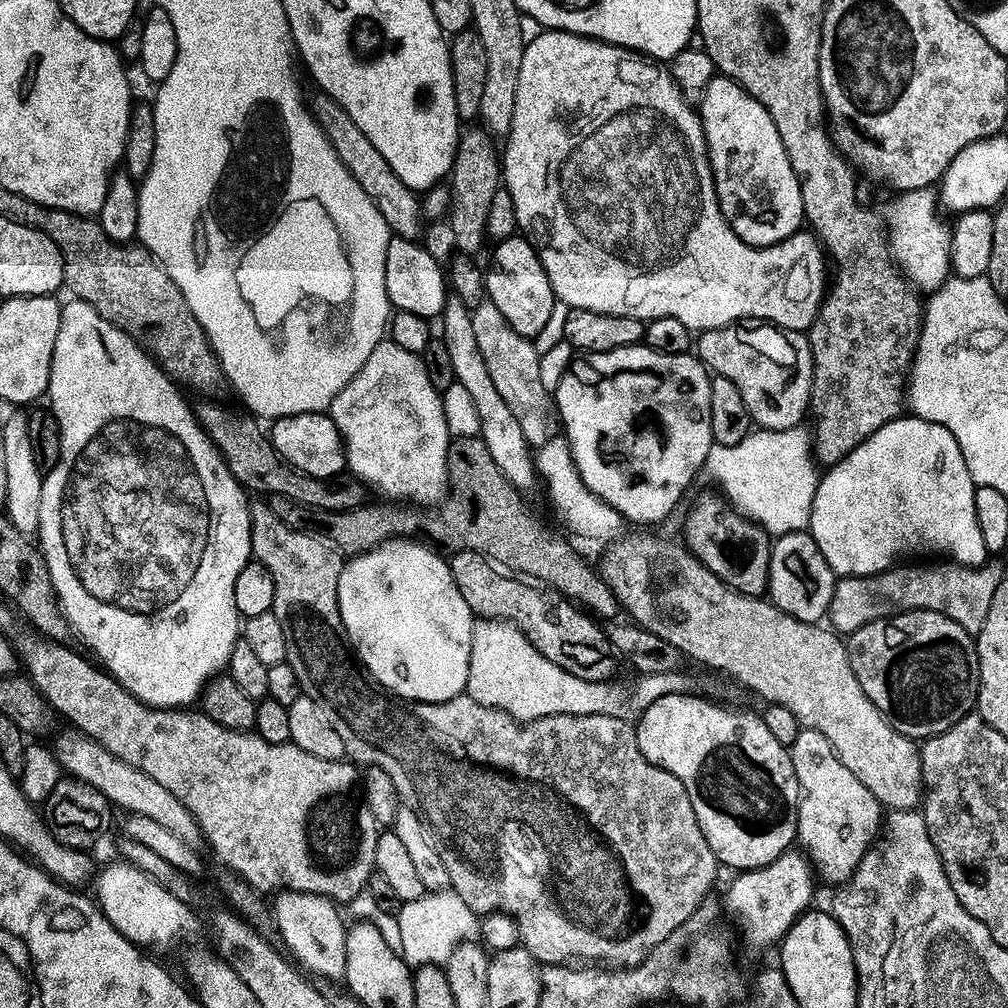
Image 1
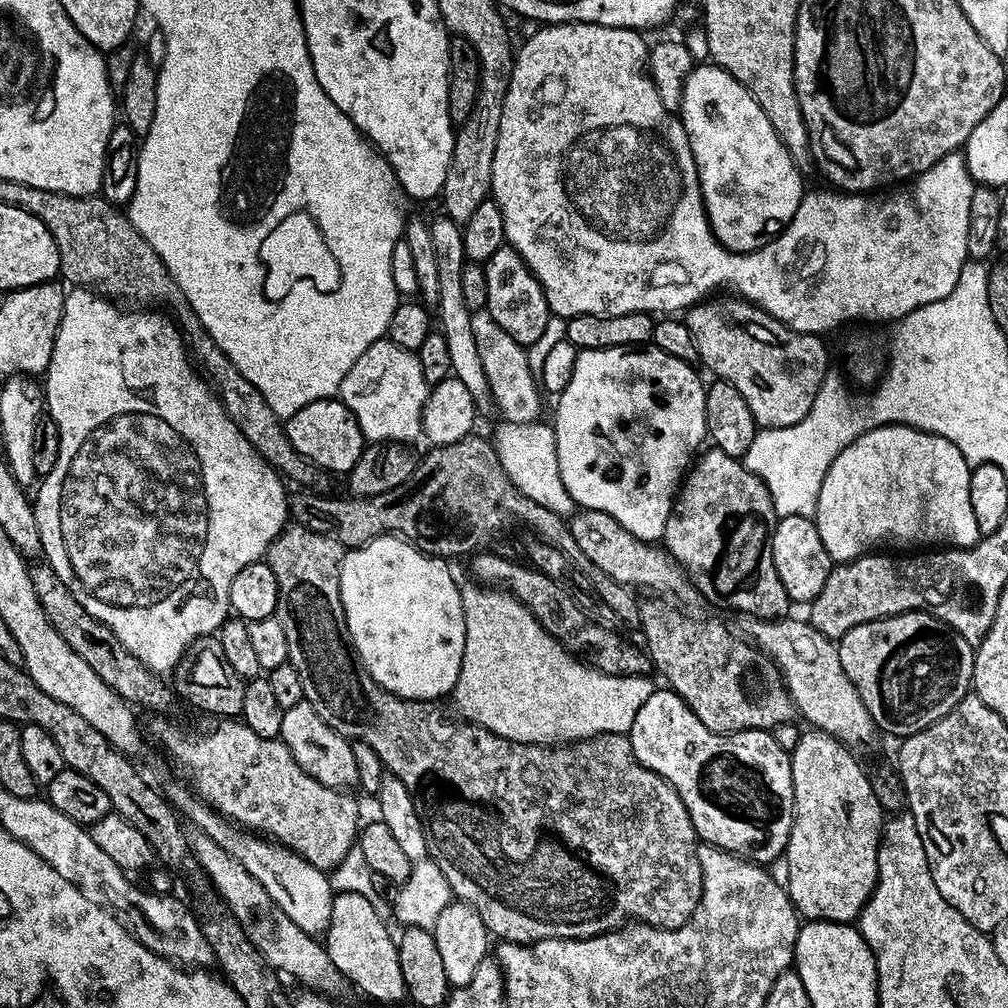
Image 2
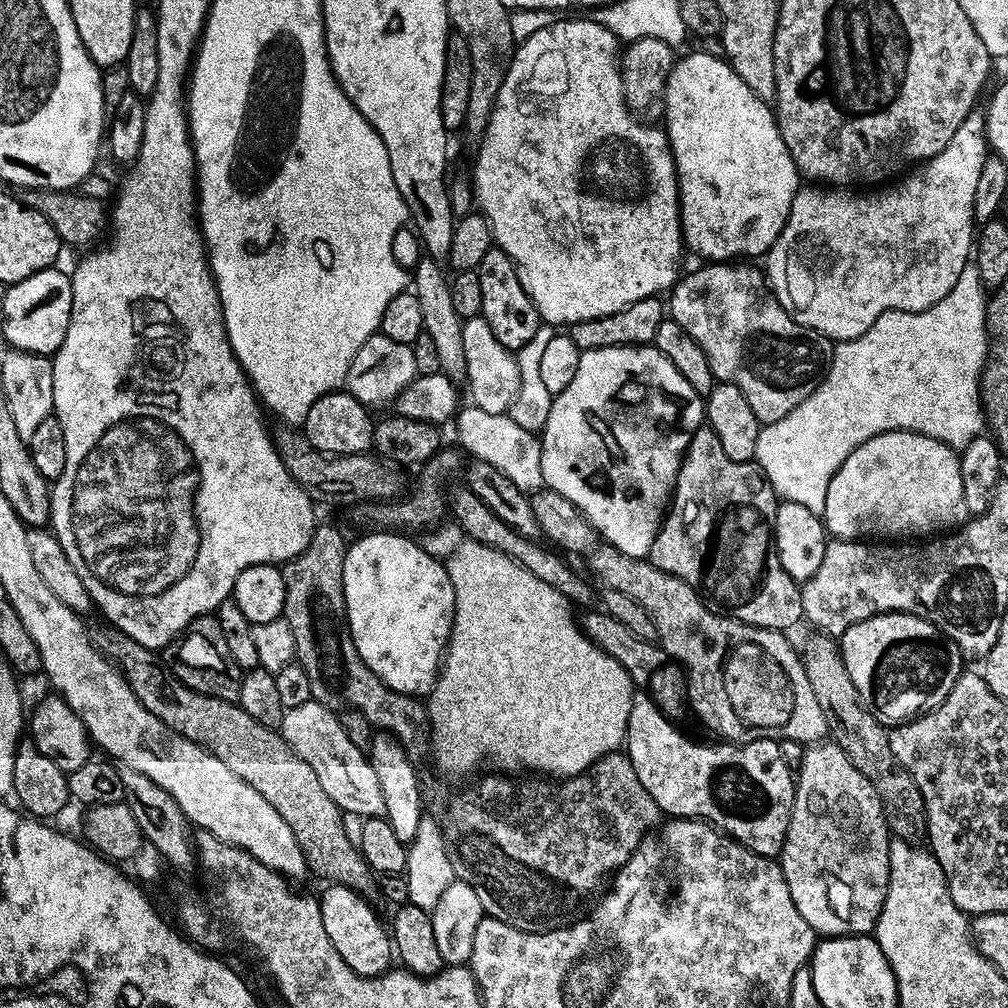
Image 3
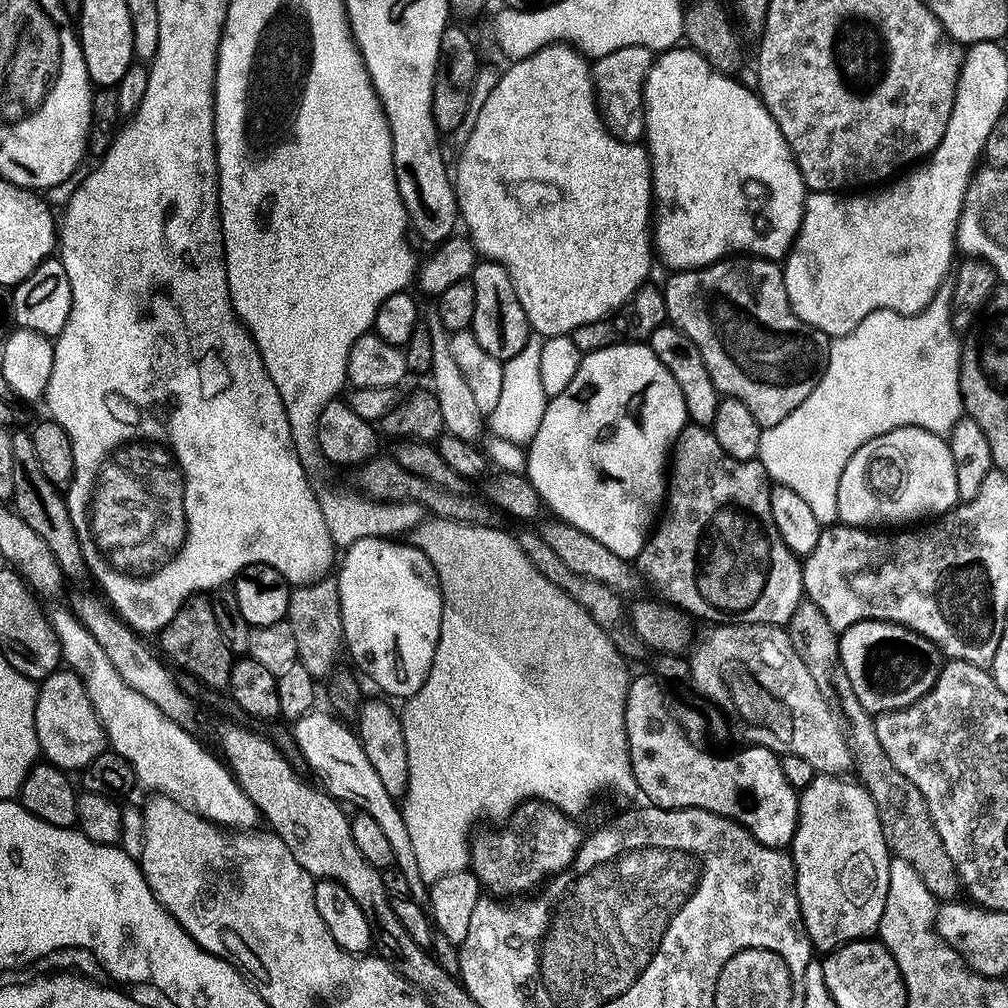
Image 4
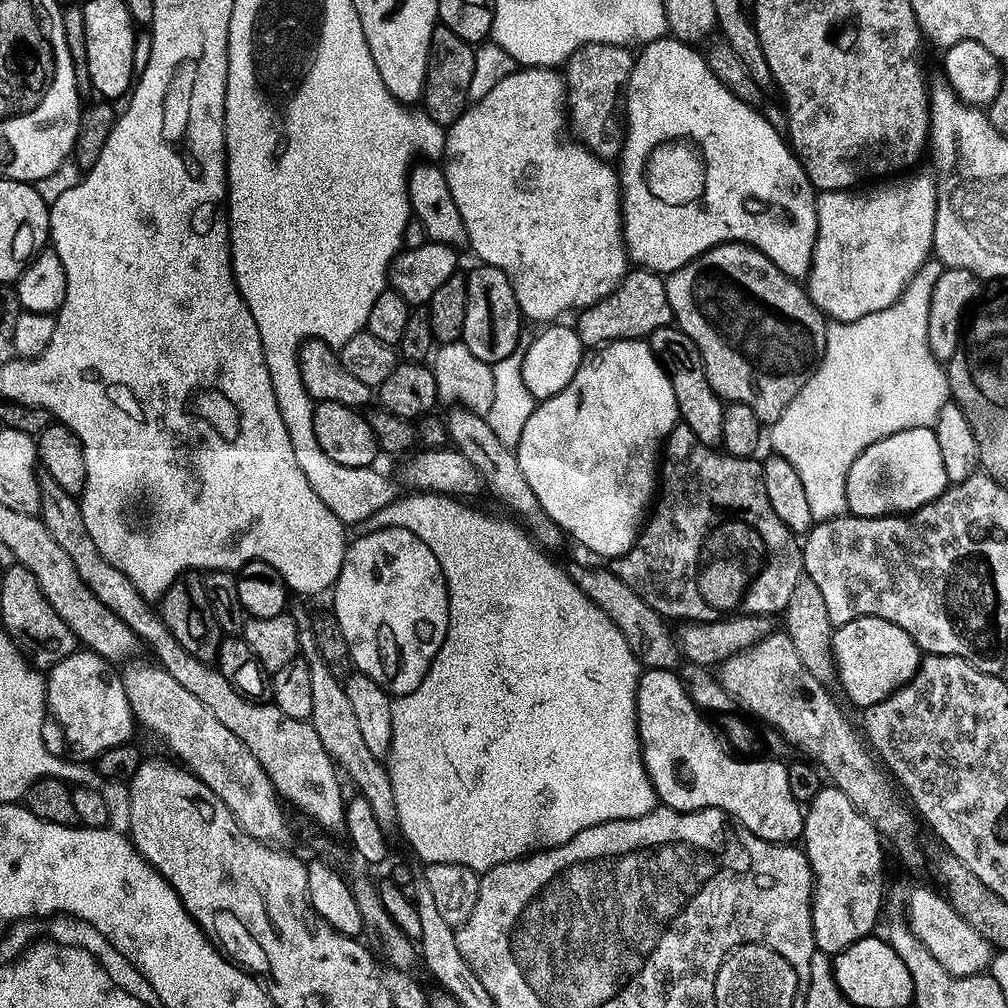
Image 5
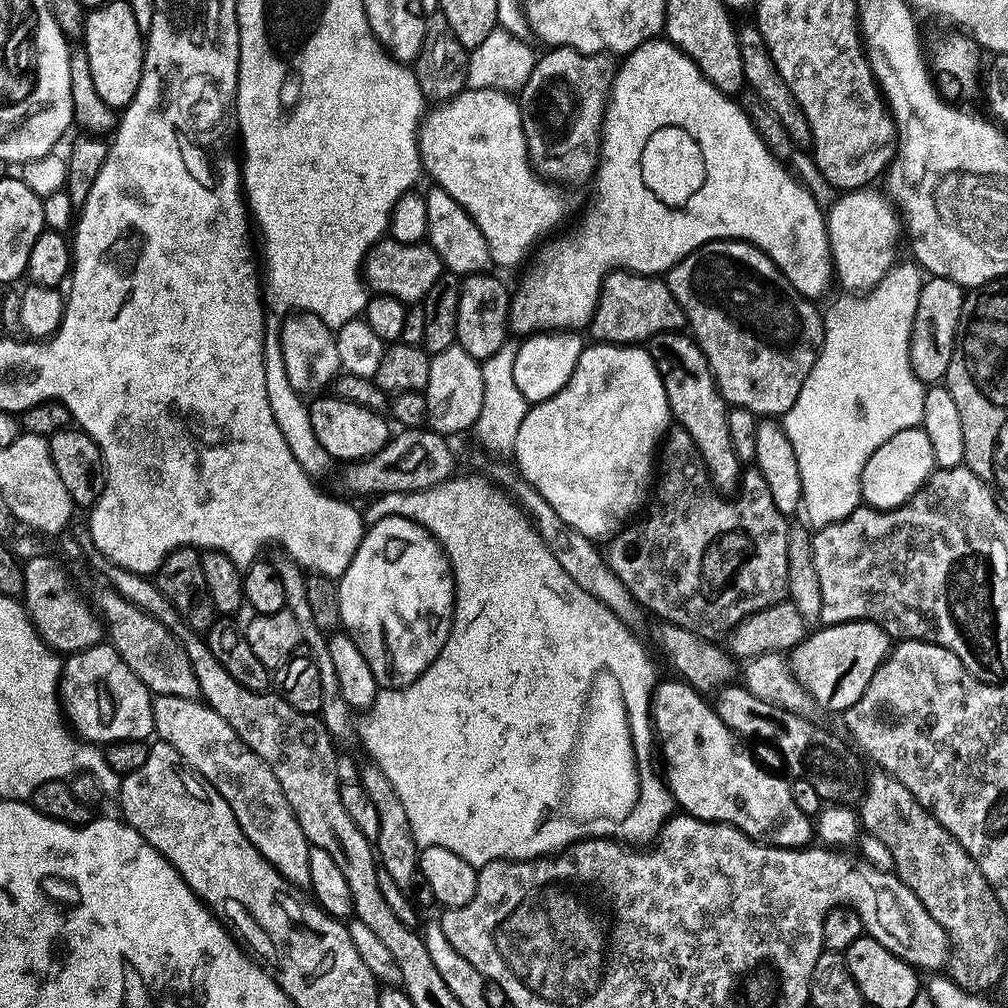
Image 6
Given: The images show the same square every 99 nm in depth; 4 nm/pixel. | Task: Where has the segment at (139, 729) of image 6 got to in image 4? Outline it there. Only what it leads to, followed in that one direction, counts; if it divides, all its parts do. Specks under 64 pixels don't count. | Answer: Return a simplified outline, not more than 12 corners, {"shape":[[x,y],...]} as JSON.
{"shape":[[71,670],[39,681],[43,759],[79,773],[106,750],[104,727]]}

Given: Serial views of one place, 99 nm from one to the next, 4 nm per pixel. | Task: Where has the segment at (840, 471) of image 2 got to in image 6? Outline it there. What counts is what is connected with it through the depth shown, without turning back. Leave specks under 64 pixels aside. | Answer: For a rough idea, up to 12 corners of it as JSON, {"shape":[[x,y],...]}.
{"shape":[[923,427],[898,430],[870,454],[860,499],[902,506],[930,479]]}

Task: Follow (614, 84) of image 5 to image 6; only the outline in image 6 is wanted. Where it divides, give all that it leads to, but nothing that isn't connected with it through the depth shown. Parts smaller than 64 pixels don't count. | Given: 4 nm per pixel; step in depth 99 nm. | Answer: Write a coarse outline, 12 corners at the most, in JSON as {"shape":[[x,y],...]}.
{"shape":[[555,46],[518,93],[528,159],[589,183],[617,61]]}

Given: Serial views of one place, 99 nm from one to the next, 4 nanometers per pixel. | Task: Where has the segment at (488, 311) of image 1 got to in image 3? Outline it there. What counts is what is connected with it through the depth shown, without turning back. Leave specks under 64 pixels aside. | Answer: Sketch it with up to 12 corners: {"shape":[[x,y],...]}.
{"shape":[[481,315],[464,321],[471,403],[507,413],[519,362]]}

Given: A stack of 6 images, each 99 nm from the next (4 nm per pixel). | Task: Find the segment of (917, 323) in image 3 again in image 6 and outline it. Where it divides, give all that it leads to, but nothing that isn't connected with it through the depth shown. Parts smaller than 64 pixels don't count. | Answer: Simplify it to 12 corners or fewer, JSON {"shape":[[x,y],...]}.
{"shape":[[900,262],[823,309],[782,417],[802,512],[861,507],[870,454],[922,425],[908,355],[925,279]]}

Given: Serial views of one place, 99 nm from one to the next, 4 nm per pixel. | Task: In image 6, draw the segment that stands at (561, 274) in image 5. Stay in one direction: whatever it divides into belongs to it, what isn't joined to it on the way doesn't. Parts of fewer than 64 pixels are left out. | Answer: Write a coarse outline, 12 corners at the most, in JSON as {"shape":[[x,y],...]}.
{"shape":[[468,88],[425,115],[420,162],[518,267],[567,218],[517,97]]}

